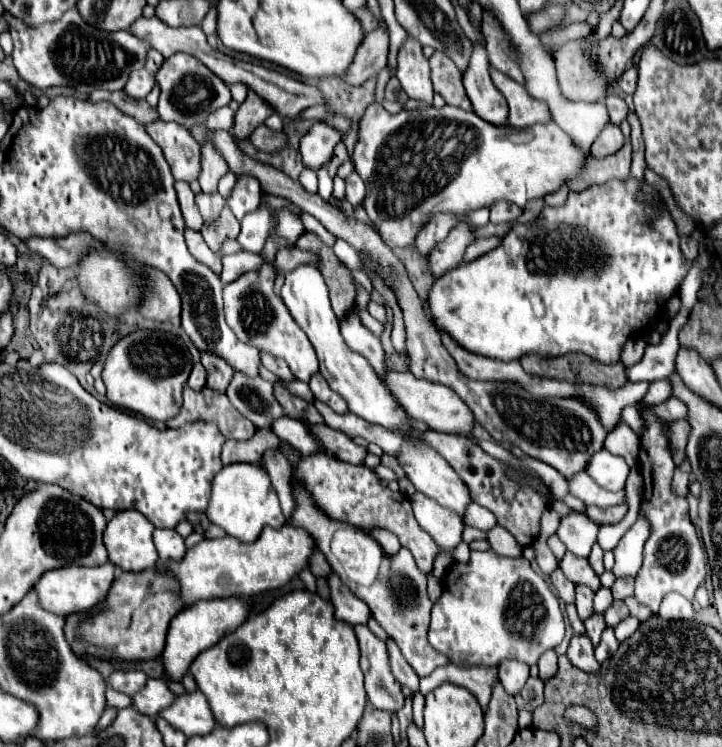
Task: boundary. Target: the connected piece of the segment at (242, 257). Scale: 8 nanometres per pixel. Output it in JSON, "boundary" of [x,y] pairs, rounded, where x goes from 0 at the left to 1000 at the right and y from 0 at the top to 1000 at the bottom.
{"boundary":[[[328,339],[328,341],[312,341],[309,344],[309,365],[303,368],[306,379],[323,379],[328,376],[328,371],[334,371],[342,363],[356,363],[364,355],[373,355],[370,347],[364,347],[361,341],[353,339]]]}

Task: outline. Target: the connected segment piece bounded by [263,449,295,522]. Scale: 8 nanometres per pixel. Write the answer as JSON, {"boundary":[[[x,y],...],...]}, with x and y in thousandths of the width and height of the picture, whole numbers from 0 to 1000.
{"boundary":[[[378,601],[364,606],[364,617],[370,622],[370,633],[375,639],[375,647],[378,647],[381,657],[384,657],[391,687],[396,697],[400,699],[409,679],[406,665],[403,665],[403,649],[400,649],[403,625],[400,625],[398,614],[386,604],[378,604]]]}

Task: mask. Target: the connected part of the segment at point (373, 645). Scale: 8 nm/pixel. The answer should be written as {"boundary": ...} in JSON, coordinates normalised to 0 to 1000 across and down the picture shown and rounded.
{"boundary":[[[492,839],[500,871],[500,896],[506,901],[506,925],[514,944],[533,952],[553,952],[561,941],[555,914],[544,906],[536,866],[508,839]]]}

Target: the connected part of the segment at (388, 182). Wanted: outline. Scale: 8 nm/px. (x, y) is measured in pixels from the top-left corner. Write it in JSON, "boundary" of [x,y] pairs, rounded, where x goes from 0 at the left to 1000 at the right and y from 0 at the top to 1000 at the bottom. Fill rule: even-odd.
{"boundary":[[[517,138],[511,141],[511,146],[506,149],[503,159],[500,159],[500,167],[497,167],[497,191],[492,197],[492,205],[489,205],[489,213],[492,213],[492,229],[500,234],[500,240],[508,245],[508,266],[503,272],[514,299],[519,301],[519,307],[525,309],[525,315],[530,315],[530,323],[547,333],[547,331],[566,331],[578,312],[586,307],[586,301],[591,299],[591,293],[608,282],[625,282],[625,285],[647,285],[647,282],[658,282],[663,277],[677,277],[680,272],[691,269],[691,266],[702,266],[708,272],[716,272],[719,277],[727,277],[730,266],[752,266],[755,261],[760,258],[769,258],[774,250],[785,248],[788,242],[805,237],[807,226],[810,226],[810,216],[813,216],[816,205],[810,205],[807,199],[796,197],[794,186],[780,175],[774,173],[769,165],[744,165],[744,167],[735,167],[730,173],[713,173],[713,170],[680,170],[680,165],[669,165],[669,159],[663,159],[658,151],[650,151],[650,149],[641,149],[641,146],[633,146],[633,143],[625,143],[625,141],[616,141],[611,146],[602,146],[602,143],[594,143],[594,146],[580,146],[580,149],[555,149],[550,154],[542,154],[536,151],[525,138]]]}

